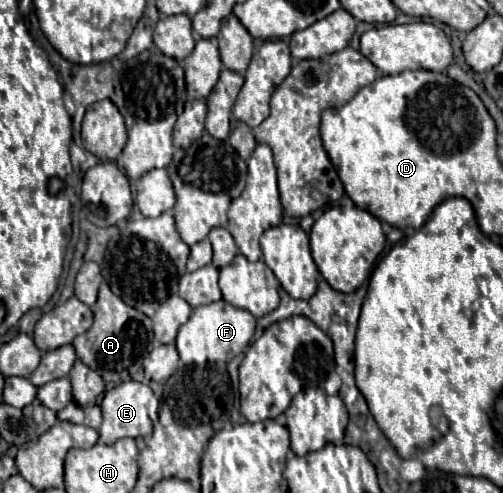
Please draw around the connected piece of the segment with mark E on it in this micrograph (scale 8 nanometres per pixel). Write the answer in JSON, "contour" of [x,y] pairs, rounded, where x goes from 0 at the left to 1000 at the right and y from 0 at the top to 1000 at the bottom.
{"contour":[[[252,773],[225,789],[217,789],[205,805],[201,834],[205,834],[205,858],[197,866],[197,890],[213,903],[225,903],[229,895],[245,886],[292,886],[304,878],[300,850],[292,842],[292,822],[304,805],[304,793],[296,781],[276,773]]]}

